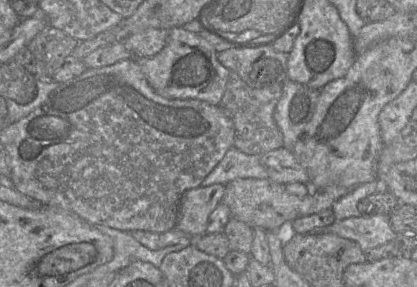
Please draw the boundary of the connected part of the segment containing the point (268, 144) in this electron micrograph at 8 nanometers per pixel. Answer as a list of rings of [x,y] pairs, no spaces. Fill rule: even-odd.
[[[235,72],[230,73],[219,107],[234,124],[234,147],[247,155],[259,156],[283,148],[283,135],[274,120],[274,110],[281,96],[282,85],[251,88]]]

